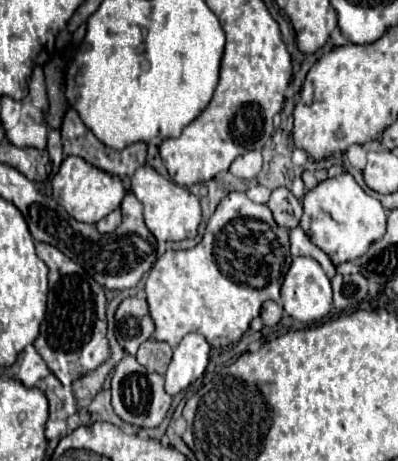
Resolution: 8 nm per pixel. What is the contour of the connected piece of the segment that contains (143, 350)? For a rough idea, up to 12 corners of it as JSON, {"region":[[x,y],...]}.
{"region":[[148,339],[136,361],[148,371],[166,373],[172,359],[168,343]]}

